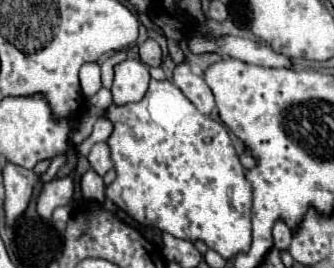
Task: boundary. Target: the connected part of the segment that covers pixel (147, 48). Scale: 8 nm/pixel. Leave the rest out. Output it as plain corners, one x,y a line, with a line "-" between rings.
147,38
141,46
139,46
139,56
141,62
147,66
161,66
161,48
155,40

